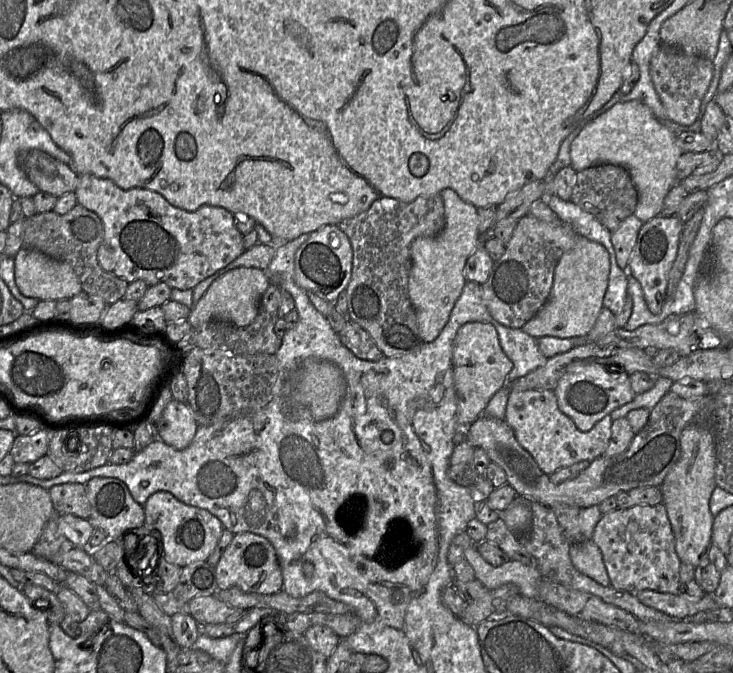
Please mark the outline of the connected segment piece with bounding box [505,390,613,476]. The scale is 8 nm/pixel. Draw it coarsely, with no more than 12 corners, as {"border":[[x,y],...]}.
{"border":[[554,390],[511,391],[505,420],[547,476],[606,451],[610,415],[587,432]]}

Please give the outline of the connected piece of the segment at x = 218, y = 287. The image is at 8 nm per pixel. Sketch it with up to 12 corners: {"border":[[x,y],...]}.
{"border":[[232,269],[191,308],[193,328],[215,320],[246,327],[268,273]]}

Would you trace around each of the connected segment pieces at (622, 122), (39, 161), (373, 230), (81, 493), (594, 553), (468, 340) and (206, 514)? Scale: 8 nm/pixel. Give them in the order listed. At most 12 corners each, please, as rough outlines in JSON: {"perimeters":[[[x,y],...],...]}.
{"perimeters":[[[640,100],[618,102],[570,146],[577,172],[624,167],[634,215],[660,215],[678,182],[676,135]],[[40,150],[17,163],[39,191],[74,192],[79,174]],[[440,194],[383,197],[337,225],[353,250],[347,319],[385,357],[424,344],[410,247],[445,225]],[[59,484],[48,492],[56,514],[90,518],[85,484]],[[591,539],[571,544],[580,573],[611,586],[602,553]],[[463,324],[452,354],[458,426],[507,383],[494,325]],[[167,491],[143,508],[165,559],[206,561],[224,530],[209,511]]]}

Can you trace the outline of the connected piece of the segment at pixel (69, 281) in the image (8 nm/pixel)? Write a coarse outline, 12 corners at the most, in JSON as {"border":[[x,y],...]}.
{"border":[[22,247],[14,277],[37,300],[71,299],[81,282],[66,262]]}

